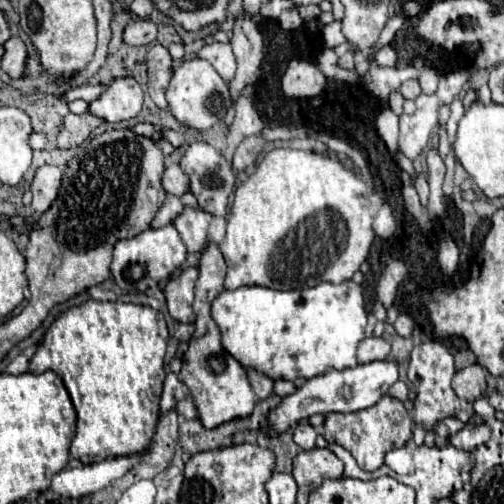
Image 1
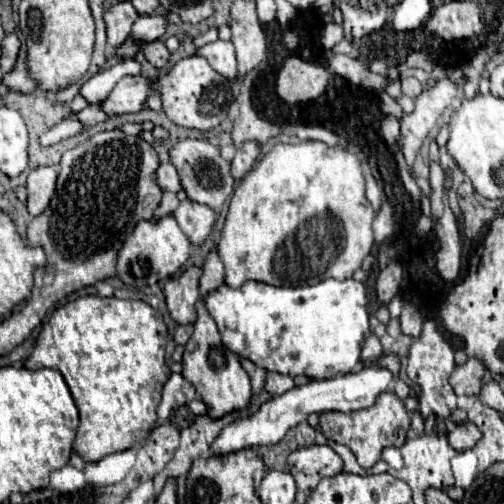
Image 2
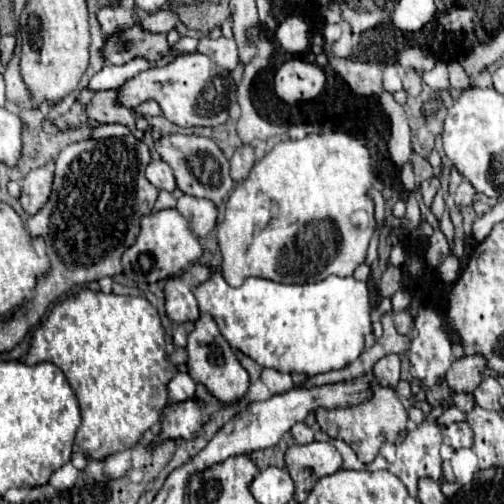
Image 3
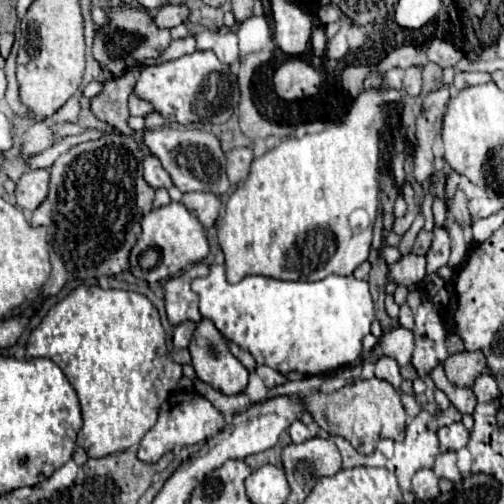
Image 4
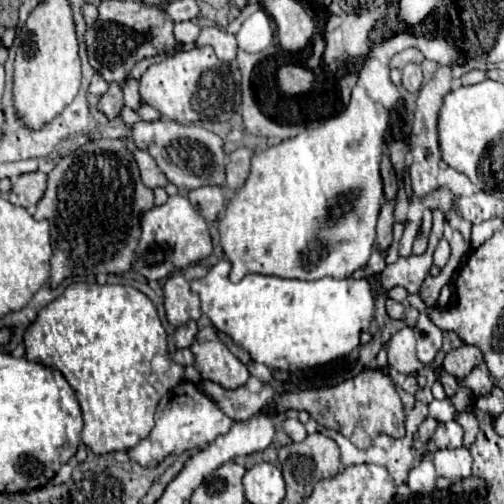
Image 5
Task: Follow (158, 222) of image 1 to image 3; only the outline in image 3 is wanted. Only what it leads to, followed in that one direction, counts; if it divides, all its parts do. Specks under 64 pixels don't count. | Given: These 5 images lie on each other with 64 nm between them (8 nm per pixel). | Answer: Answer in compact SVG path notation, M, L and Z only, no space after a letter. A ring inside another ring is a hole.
M160 190L160 194L158 194L158 200L156 200L156 204L154 204L154 210L158 212L158 210L164 210L164 208L174 208L176 206L176 200L174 200L174 196L170 194L170 192L164 192L164 190Z

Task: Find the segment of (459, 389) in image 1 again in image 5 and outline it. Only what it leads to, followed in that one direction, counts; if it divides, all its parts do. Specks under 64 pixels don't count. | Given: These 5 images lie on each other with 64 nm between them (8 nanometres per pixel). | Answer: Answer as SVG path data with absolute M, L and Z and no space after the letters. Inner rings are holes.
M462 344L460 348L448 352L444 358L444 370L458 380L462 380L478 364L482 364L482 352L470 344Z

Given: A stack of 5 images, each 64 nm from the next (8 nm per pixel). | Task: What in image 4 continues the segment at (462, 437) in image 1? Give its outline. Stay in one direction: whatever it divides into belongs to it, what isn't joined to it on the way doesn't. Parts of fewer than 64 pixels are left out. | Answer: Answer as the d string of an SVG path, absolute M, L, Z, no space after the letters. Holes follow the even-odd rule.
M452 422L450 426L442 426L436 430L438 434L438 442L440 446L448 448L448 450L460 450L468 444L468 430L462 426L462 422Z

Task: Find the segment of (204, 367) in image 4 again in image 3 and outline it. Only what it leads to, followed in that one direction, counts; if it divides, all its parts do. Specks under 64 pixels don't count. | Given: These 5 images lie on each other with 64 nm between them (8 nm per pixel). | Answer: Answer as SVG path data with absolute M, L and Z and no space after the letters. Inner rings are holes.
M210 314L200 316L200 320L196 322L196 328L188 336L186 350L188 350L188 374L192 376L192 380L204 384L222 404L236 402L246 394L246 390L250 386L248 372L238 362L234 350L224 340L224 336L220 334L220 330Z

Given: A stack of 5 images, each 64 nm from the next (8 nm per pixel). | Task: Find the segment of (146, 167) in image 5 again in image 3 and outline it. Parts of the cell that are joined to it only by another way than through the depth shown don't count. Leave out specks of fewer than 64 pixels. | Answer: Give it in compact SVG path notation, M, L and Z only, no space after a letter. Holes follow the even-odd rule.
M158 156L152 158L152 162L146 168L146 178L158 188L158 190L168 190L172 192L176 188L176 180L172 170L168 168L168 164L164 164L164 160L160 160Z

